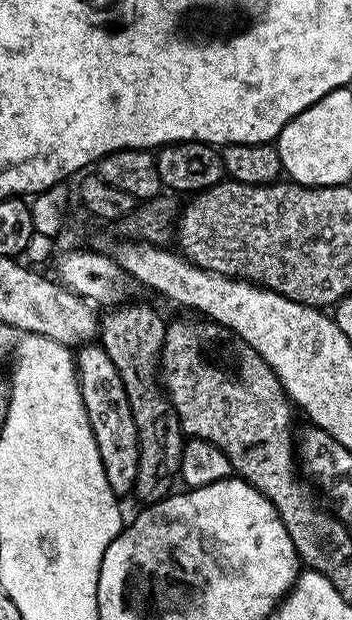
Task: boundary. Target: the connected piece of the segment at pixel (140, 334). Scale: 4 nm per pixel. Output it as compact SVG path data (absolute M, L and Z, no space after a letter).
M119 304L103 314L98 330L99 344L104 346L110 363L118 370L118 379L126 387L126 399L130 399L130 411L134 415L134 427L138 427L138 479L134 497L145 506L162 500L173 492L180 471L180 460L186 434L180 428L180 420L170 403L168 394L160 383L160 352L164 346L166 321L156 309L148 305Z

